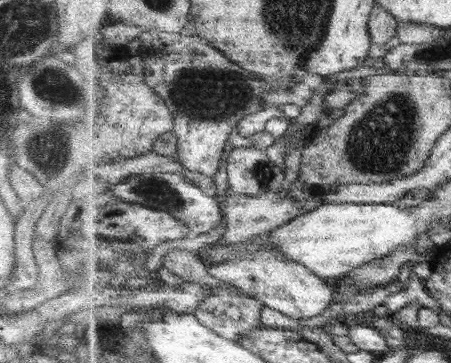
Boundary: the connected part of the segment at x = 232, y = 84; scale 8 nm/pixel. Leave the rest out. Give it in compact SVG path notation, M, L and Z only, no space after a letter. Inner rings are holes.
M156 29L142 30L133 49L144 61L148 85L168 101L168 107L175 114L174 133L179 137L177 157L185 169L209 176L216 175L220 169L222 151L238 122L268 106L262 93L290 88L275 87L257 73L246 71L194 31L180 35Z

